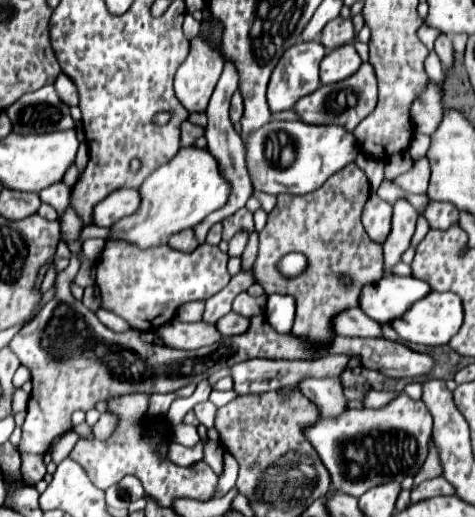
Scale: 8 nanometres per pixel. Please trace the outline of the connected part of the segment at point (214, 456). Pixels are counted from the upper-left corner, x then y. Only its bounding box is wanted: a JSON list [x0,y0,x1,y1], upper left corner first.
[203,441,223,475]

